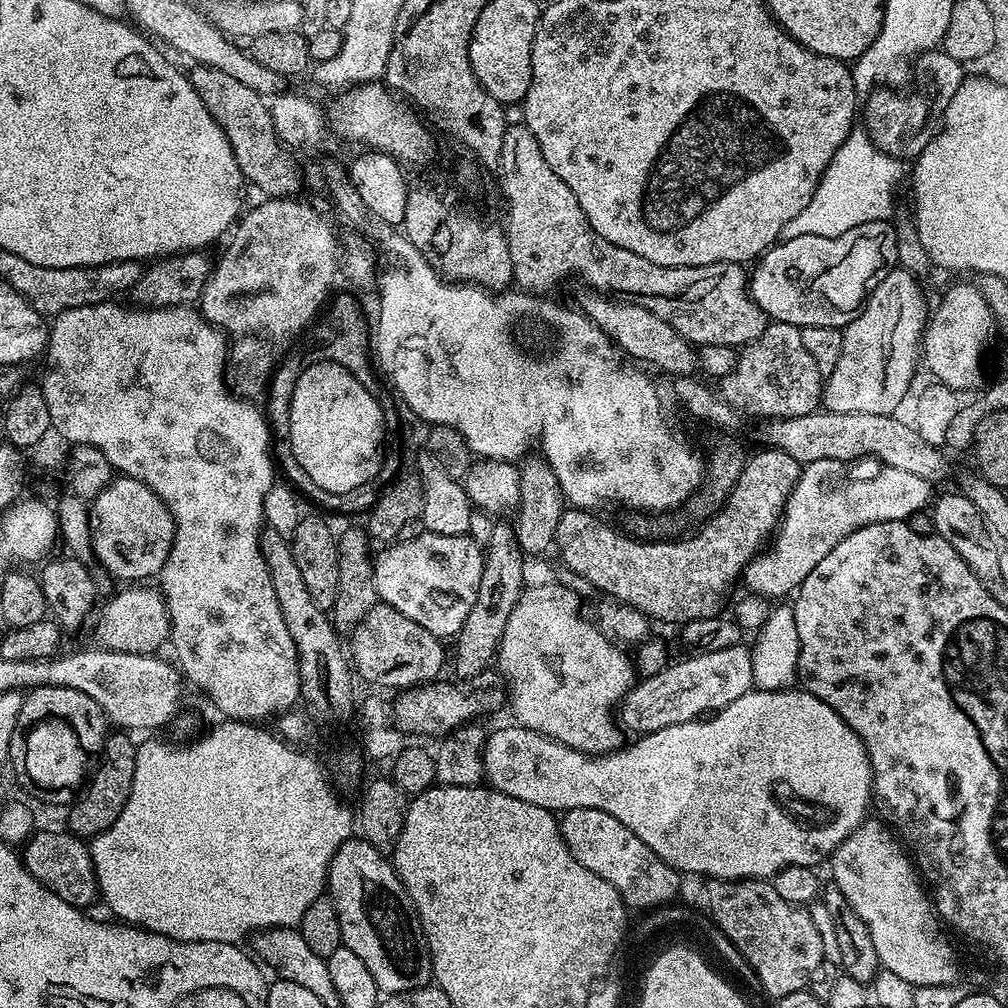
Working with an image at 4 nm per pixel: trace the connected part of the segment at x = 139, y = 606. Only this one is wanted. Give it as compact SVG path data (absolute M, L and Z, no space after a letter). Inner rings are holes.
M128 586L125 592L112 596L99 609L100 621L96 628L100 631L99 647L112 652L129 652L130 654L156 654L160 647L170 640L172 623L168 621L168 608L164 597L152 586Z

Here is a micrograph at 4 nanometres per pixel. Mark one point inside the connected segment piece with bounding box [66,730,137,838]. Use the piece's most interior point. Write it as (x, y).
(107, 793)

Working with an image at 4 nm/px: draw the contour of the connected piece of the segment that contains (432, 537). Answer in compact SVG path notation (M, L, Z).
M424 532L418 538L413 538L410 541L392 542L381 552L377 551L374 556L374 582L376 583L376 595L381 601L390 606L394 606L394 610L398 610L398 614L406 614L406 618L410 618L410 622L418 622L418 626L422 626L426 630L430 630L430 634L441 638L455 637L459 632L463 623L466 622L467 614L471 607L475 604L475 596L478 594L479 579L482 578L482 570L484 564L484 555L481 545L477 544L472 539L471 535L467 536L443 536L442 534L434 534L433 532Z

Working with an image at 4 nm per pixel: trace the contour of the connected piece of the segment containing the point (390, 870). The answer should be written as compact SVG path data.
M362 838L342 842L328 867L326 894L334 902L334 910L338 914L341 945L362 958L366 970L370 970L370 978L374 978L381 993L409 992L415 988L427 988L433 983L432 959L416 908L385 853L370 846L370 842Z

